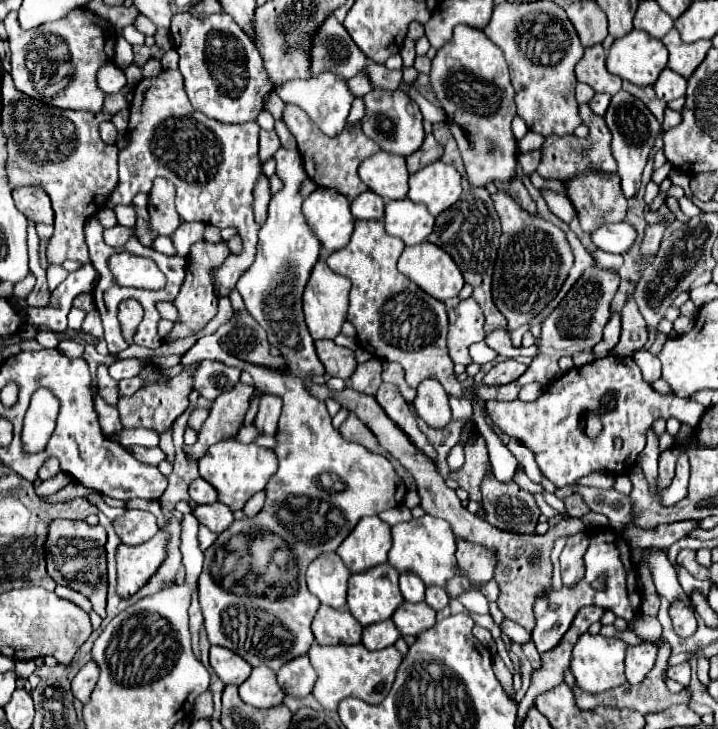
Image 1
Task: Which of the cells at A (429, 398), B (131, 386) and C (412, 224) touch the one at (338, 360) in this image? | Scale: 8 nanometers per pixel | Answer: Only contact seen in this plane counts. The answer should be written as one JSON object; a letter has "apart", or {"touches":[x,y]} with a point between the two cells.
{"A":"apart","B":"apart","C":"apart"}

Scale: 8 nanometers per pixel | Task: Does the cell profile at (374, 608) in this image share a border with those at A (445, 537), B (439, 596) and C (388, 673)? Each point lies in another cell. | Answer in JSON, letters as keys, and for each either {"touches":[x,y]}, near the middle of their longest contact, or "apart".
{"A":{"touches":[393,567]},"B":"apart","C":"apart"}

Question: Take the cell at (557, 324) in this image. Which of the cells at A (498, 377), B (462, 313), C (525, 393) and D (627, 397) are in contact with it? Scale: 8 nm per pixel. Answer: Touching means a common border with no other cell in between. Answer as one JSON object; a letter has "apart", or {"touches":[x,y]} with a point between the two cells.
{"A":{"touches":[505,383]},"B":"apart","C":{"touches":[528,383]},"D":{"touches":[501,401]}}

